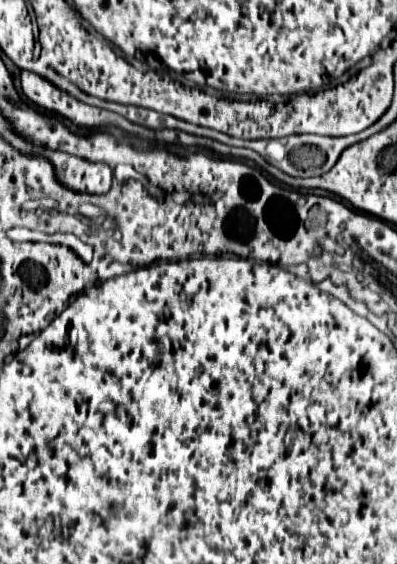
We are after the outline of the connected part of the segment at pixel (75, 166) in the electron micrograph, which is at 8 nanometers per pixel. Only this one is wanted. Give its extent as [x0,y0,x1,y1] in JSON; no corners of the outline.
[36,145,112,195]

